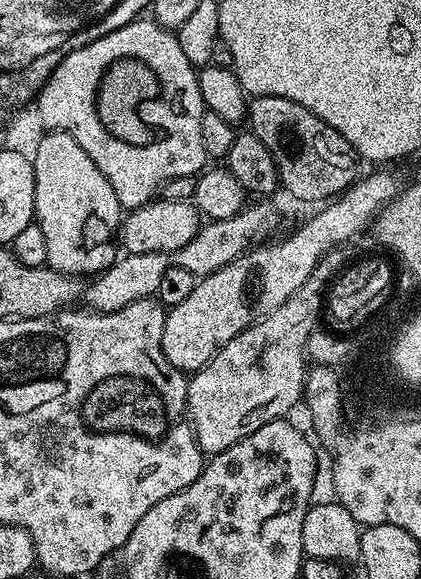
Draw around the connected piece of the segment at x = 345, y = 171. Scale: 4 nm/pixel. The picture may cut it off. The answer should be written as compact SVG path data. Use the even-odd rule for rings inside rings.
M253 97L248 104L248 128L268 146L268 154L276 162L281 191L298 200L329 201L359 179L360 157L354 147L316 114L288 98Z

